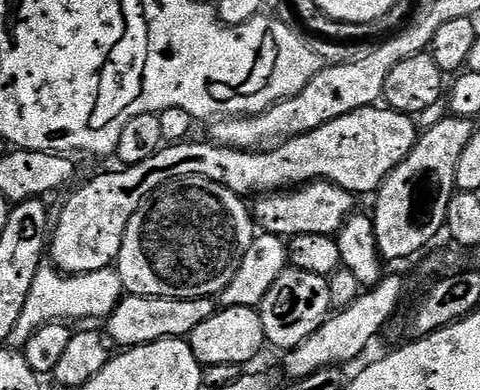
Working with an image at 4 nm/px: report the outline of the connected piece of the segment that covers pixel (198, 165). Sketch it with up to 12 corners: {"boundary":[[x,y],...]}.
{"boundary":[[376,104],[262,150],[164,145],[63,208],[49,256],[106,270],[166,182],[234,194],[336,182],[374,195],[417,122]]}

